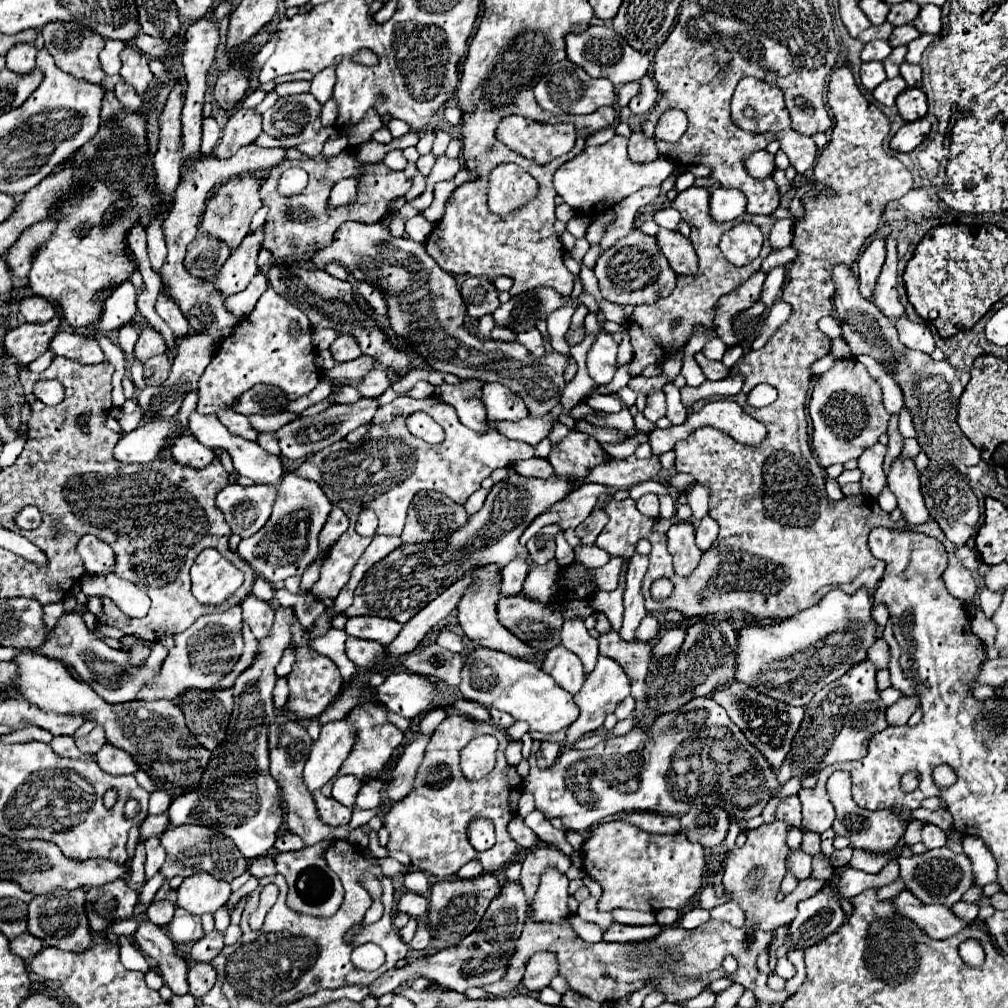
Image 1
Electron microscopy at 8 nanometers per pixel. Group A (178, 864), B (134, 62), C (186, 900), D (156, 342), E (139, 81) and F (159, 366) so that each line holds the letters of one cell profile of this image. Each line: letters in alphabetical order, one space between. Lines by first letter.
A
B E
C
D
F

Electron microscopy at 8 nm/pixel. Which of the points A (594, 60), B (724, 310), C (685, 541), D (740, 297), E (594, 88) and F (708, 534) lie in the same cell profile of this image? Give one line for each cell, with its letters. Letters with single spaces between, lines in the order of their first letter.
A
B D
C
E
F

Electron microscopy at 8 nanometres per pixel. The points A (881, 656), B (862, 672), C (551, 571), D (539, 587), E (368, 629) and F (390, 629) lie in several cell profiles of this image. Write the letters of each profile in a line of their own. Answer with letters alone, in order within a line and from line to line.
A
B
C D
E F

